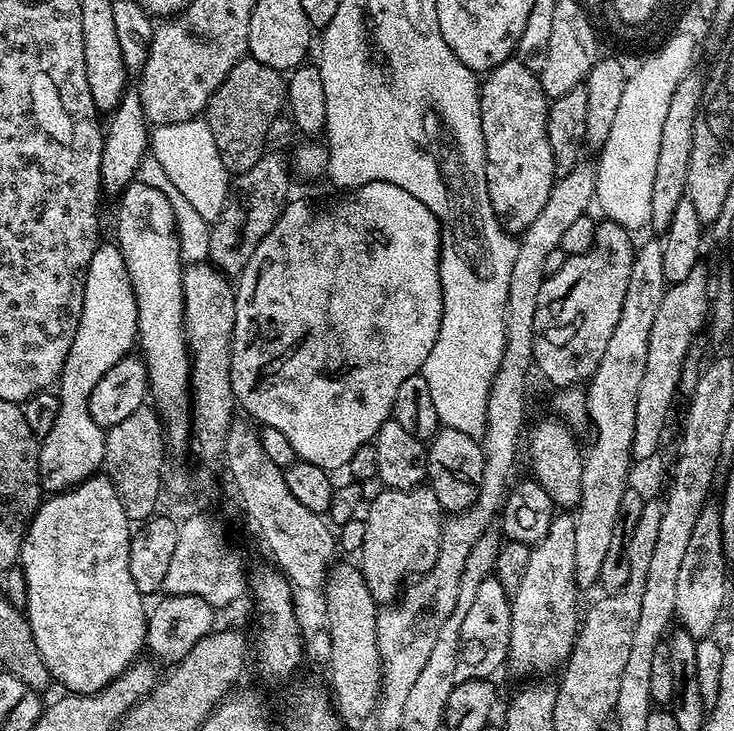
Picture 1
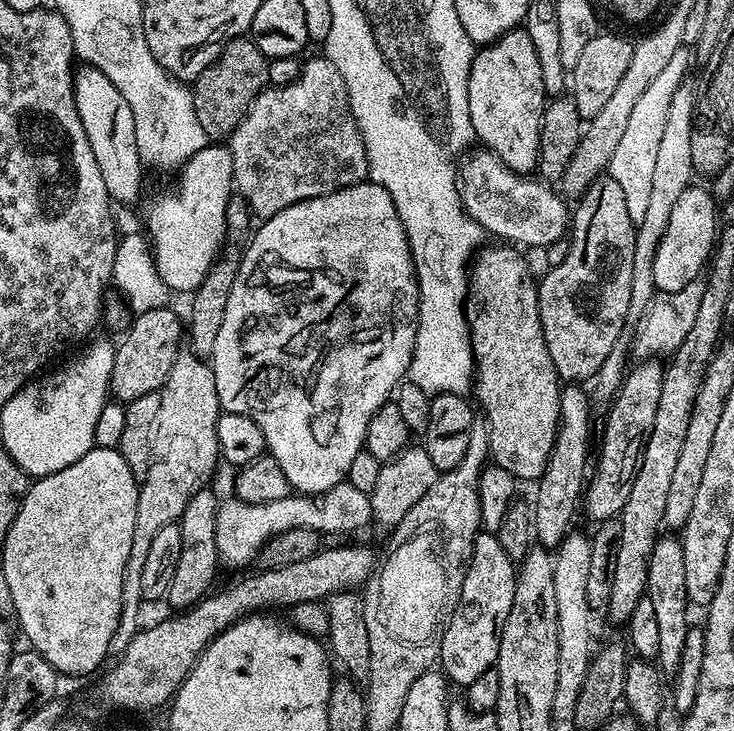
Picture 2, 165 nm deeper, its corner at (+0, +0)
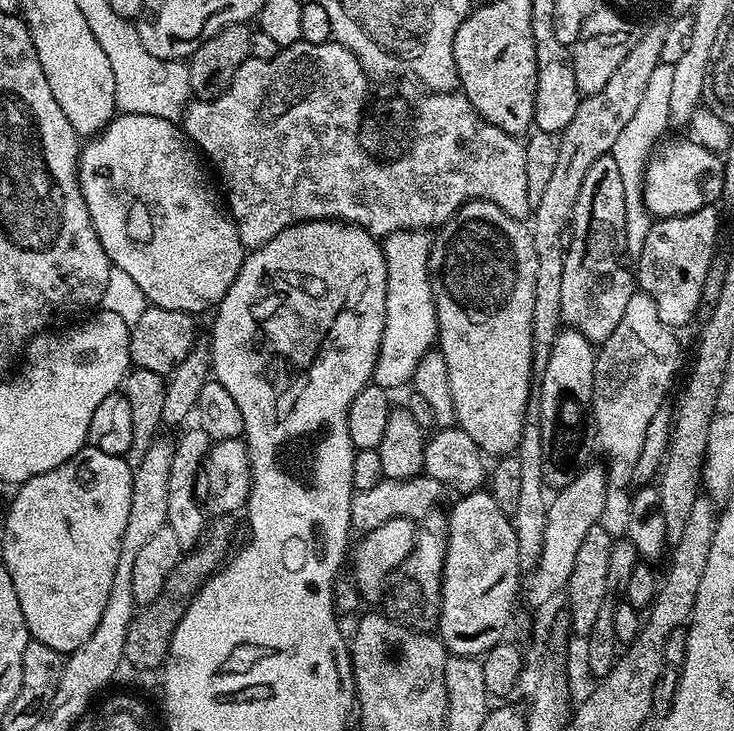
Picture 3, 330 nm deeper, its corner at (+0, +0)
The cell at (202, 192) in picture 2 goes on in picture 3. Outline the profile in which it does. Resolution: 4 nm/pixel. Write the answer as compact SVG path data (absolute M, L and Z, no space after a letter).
M129 112L117 114L112 117L111 122L103 130L91 137L80 149L80 189L84 195L86 206L90 210L90 218L94 222L94 230L98 234L98 240L102 242L102 250L106 250L113 268L126 270L126 274L130 274L130 278L134 278L134 282L138 282L138 290L142 290L149 305L193 314L204 312L207 308L209 311L215 309L226 294L226 290L230 290L234 278L238 278L238 270L244 261L246 249L240 240L236 224L222 203L221 193L218 188L218 193L216 193L216 188L212 185L207 170L209 171L201 153L197 151L192 141L184 135L184 129L177 121L154 118L150 114L130 114Z

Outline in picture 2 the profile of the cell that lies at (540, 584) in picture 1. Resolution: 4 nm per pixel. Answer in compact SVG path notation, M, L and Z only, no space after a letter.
M564 386L560 390L560 417L558 430L554 438L554 450L550 450L550 462L542 473L536 488L532 522L534 536L539 547L555 550L559 548L565 536L573 531L572 519L576 508L581 507L586 487L586 473L590 468L588 439L592 436L592 410L588 406L588 396L580 386Z

